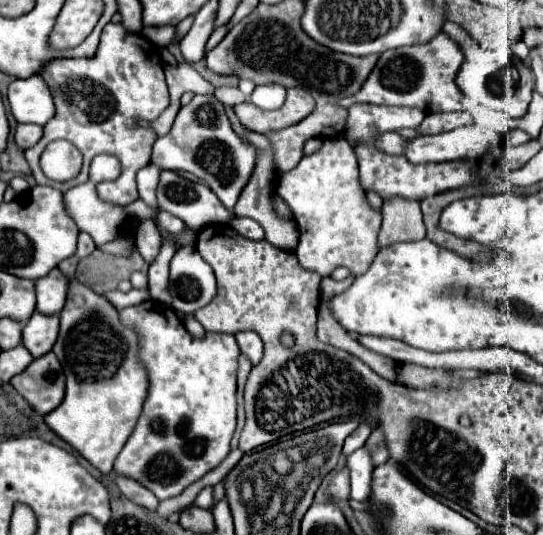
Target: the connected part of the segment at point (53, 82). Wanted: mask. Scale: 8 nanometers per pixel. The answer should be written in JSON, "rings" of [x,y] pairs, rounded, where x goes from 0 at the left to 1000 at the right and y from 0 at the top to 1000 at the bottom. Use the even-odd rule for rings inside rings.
{"rings":[[[197,43],[186,62],[186,80],[175,107],[164,110],[101,110],[83,118],[72,144],[87,155],[98,193],[101,219],[79,237],[79,256],[68,271],[46,279],[46,297],[61,320],[68,346],[90,346],[109,357],[123,357],[164,335],[164,305],[175,290],[197,286],[223,301],[223,327],[212,338],[179,342],[182,372],[197,372],[208,383],[238,383],[252,372],[249,323],[274,308],[278,275],[285,267],[285,249],[252,234],[256,222],[282,226],[311,196],[311,170],[300,136],[297,95],[252,62],[238,62],[227,43]],[[101,260],[131,264],[153,286],[153,316],[145,331],[105,342],[79,327],[72,316],[72,290]],[[179,279],[179,286],[175,286]]]}

